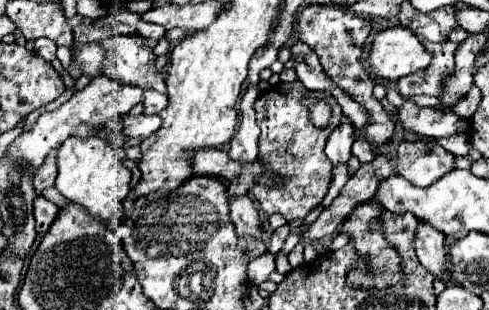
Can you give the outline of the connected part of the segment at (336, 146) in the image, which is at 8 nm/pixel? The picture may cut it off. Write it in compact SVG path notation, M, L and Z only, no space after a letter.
M344 116L342 124L332 132L332 136L328 138L326 144L326 156L328 160L336 166L336 164L346 164L350 160L350 148L352 148L352 124L350 120Z

